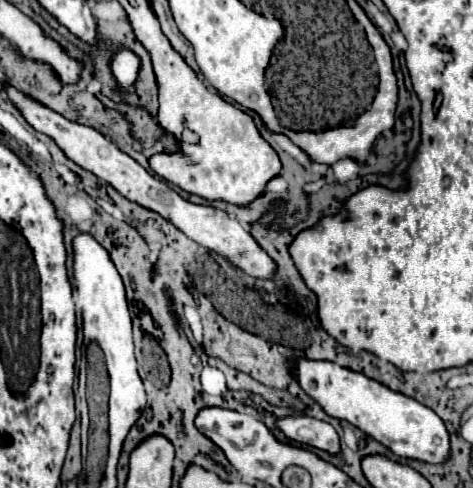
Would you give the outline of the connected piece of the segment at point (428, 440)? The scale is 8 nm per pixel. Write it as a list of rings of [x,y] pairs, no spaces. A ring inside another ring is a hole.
[[[295,359],[293,375],[297,375],[301,389],[311,399],[315,399],[327,415],[349,421],[363,433],[369,433],[373,439],[389,447],[395,455],[427,463],[441,463],[449,457],[449,433],[445,429],[445,423],[437,413],[417,403],[415,399],[397,393],[381,385],[379,381],[365,377],[363,373],[329,361]]]

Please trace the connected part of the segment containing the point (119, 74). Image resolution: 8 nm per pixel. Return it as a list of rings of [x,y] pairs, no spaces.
[[[121,49],[113,59],[111,59],[111,71],[117,79],[117,85],[121,91],[133,91],[133,81],[139,71],[139,59],[131,53]]]

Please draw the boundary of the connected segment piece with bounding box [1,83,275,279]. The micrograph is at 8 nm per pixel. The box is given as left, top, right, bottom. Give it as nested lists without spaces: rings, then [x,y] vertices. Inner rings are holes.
[[[3,83],[1,87],[7,95],[7,99],[21,111],[21,115],[25,117],[25,121],[39,133],[51,137],[59,149],[79,167],[91,171],[93,175],[97,175],[101,181],[109,183],[111,187],[115,187],[123,197],[127,197],[129,201],[151,209],[155,213],[159,213],[163,219],[167,219],[169,223],[173,223],[177,229],[181,229],[189,239],[197,241],[199,245],[227,257],[233,265],[241,267],[245,273],[253,275],[253,277],[271,277],[275,271],[275,263],[269,259],[269,255],[257,245],[257,241],[251,237],[249,231],[243,229],[243,225],[237,219],[231,219],[225,211],[219,211],[215,207],[209,205],[195,205],[187,199],[183,199],[181,195],[177,195],[165,181],[155,179],[153,175],[149,175],[133,157],[129,157],[127,153],[123,153],[115,143],[111,143],[109,139],[105,139],[99,131],[95,131],[93,127],[81,125],[77,121],[69,121],[63,115],[59,115],[57,111],[49,109],[47,105],[39,103],[37,99],[33,99],[31,95],[25,95],[23,91],[15,89],[9,83]]]

